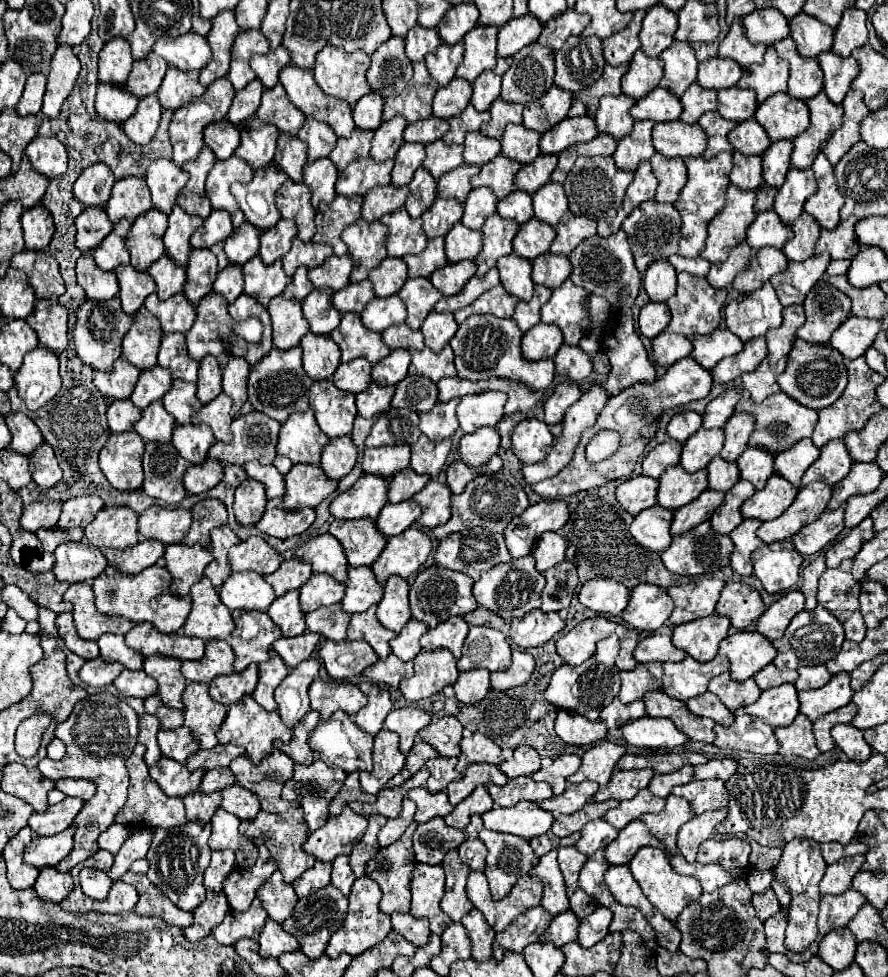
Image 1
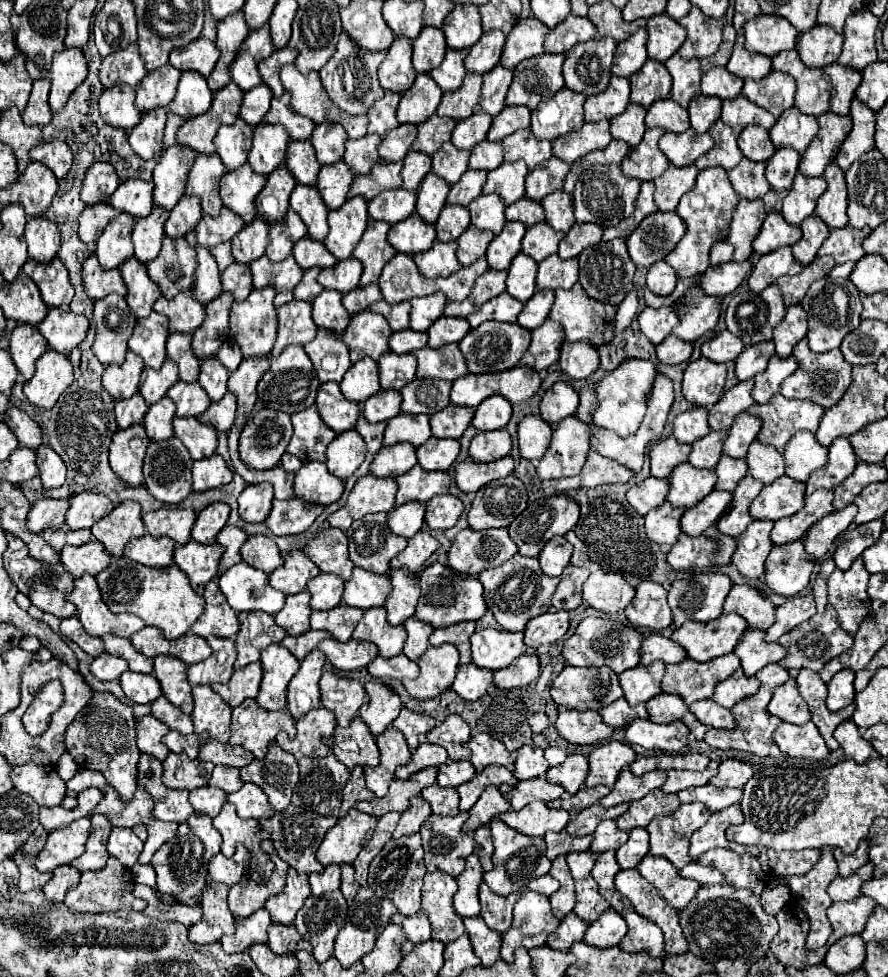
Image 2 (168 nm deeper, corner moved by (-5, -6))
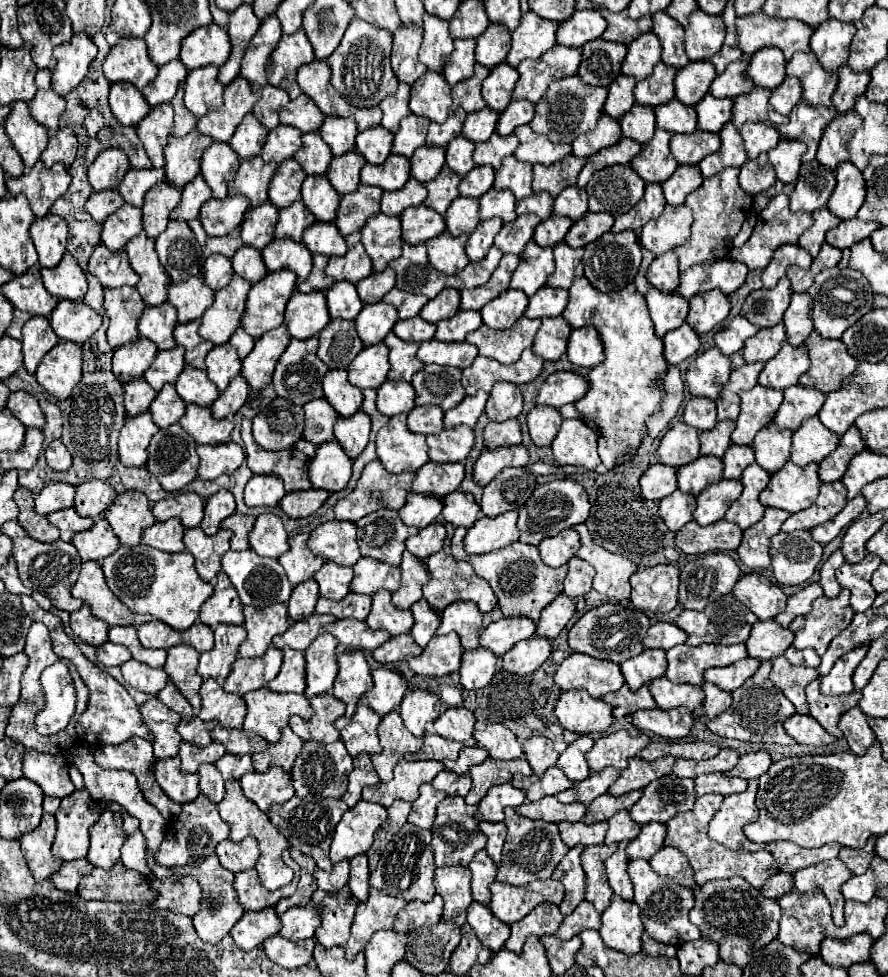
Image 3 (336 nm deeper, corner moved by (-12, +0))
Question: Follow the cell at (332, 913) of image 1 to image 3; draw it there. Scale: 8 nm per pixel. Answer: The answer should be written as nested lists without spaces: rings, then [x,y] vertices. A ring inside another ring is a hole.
[[[348,887],[334,893],[326,893],[318,889],[314,891],[312,901],[316,903],[322,919],[320,931],[316,931],[318,943],[322,943],[326,949],[334,945],[346,945],[350,937],[350,925],[360,901],[352,897]]]

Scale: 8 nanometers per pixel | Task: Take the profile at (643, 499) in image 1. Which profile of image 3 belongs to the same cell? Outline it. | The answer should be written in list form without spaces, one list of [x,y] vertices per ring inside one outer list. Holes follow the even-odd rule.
[[[656,463],[646,469],[644,477],[640,479],[640,489],[646,499],[660,501],[676,491],[676,469],[670,465]]]

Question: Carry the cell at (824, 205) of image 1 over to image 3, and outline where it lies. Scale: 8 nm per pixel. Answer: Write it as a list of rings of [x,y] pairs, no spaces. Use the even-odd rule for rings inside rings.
[[[844,161],[838,165],[836,179],[838,179],[838,185],[826,207],[838,219],[852,219],[856,217],[866,197],[866,181],[862,177],[862,171],[856,169],[850,161]]]

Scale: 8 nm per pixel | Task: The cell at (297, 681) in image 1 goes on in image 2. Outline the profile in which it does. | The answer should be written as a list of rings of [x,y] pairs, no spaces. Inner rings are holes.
[[[315,649],[303,661],[297,675],[287,685],[287,709],[293,719],[301,719],[311,709],[319,707],[319,677],[323,673],[325,655]]]

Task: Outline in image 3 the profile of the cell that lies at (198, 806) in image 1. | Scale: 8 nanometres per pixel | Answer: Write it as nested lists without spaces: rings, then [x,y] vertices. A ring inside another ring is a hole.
[[[200,765],[200,791],[214,803],[218,803],[224,797],[224,781],[216,765]]]

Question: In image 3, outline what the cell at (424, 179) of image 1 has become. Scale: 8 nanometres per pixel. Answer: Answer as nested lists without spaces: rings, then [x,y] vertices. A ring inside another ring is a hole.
[[[444,165],[442,171],[438,173],[438,177],[434,181],[426,183],[428,197],[426,197],[424,205],[434,209],[436,213],[444,215],[448,205],[452,203],[452,199],[456,199],[460,195],[458,193],[460,181],[462,181],[462,177],[458,173],[454,173],[452,169],[448,169],[448,165]]]

